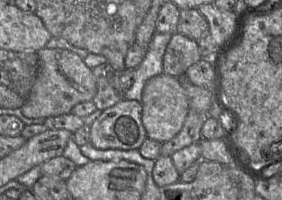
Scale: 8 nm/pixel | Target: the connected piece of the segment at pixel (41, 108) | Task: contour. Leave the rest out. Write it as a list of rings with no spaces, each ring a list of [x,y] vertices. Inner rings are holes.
[[[43,48],[36,52],[38,72],[23,106],[22,114],[29,118],[48,118],[72,112],[75,105],[91,101],[97,92],[97,84],[92,69],[77,54],[59,48]]]

